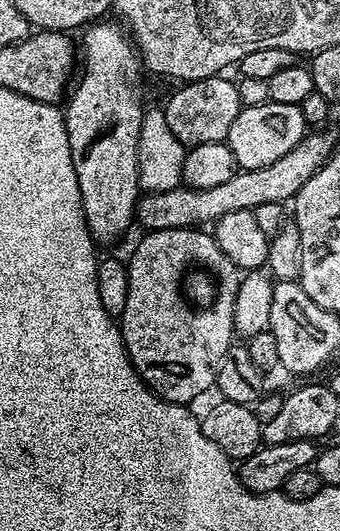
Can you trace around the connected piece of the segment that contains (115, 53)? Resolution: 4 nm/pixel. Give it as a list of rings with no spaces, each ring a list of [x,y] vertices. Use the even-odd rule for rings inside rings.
[[[98,20],[84,31],[85,34],[85,50],[83,46],[83,62],[85,58],[85,71],[72,83],[71,89],[67,94],[67,101],[63,106],[63,117],[65,120],[65,131],[69,137],[69,151],[71,152],[71,160],[75,168],[75,176],[77,177],[77,187],[81,193],[81,207],[83,208],[83,216],[85,217],[85,226],[89,229],[89,235],[92,236],[94,243],[101,242],[117,242],[129,230],[129,225],[134,225],[135,215],[137,213],[137,203],[139,195],[143,190],[141,181],[141,169],[139,168],[139,140],[141,139],[141,122],[145,118],[146,107],[141,107],[141,94],[137,91],[137,85],[141,82],[141,74],[143,75],[143,63],[140,54],[137,53],[137,47],[130,35],[116,21]]]

